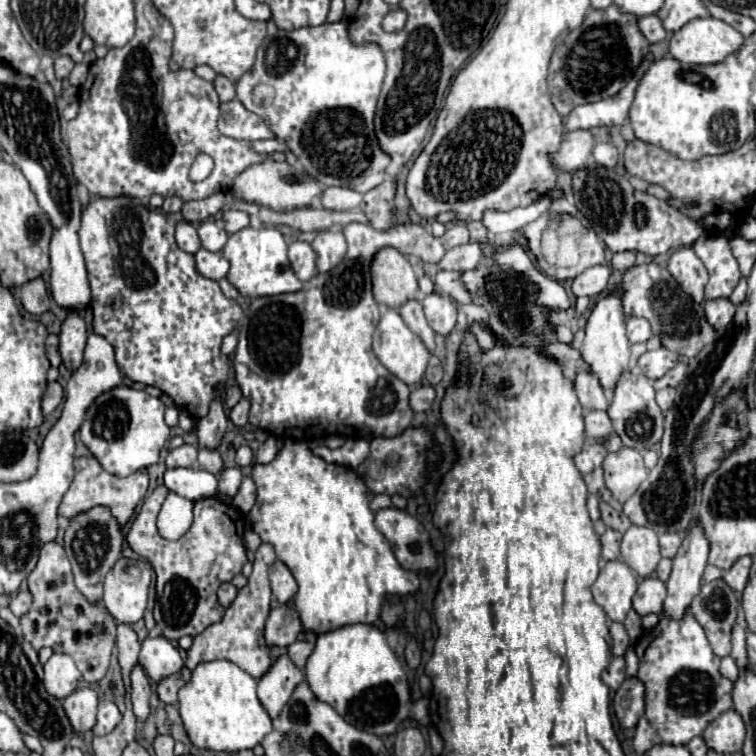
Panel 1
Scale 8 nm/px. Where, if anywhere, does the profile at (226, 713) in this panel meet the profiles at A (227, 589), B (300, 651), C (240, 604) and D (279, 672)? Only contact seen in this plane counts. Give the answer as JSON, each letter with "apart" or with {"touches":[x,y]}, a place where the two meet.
{"A":"apart","B":"apart","C":{"touches":[230,661]},"D":{"touches":[260,700]}}

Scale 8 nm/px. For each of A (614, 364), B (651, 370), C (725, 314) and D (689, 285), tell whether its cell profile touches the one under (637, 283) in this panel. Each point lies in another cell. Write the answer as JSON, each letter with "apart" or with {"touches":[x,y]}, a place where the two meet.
{"A":{"touches":[622,298]},"B":{"touches":[671,351]},"C":{"touches":[706,319]},"D":{"touches":[681,287]}}

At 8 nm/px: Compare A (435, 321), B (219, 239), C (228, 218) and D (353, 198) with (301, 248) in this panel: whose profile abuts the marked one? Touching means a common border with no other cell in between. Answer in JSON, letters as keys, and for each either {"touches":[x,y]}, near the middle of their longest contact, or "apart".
{"A":"apart","B":"apart","C":"apart","D":"apart"}

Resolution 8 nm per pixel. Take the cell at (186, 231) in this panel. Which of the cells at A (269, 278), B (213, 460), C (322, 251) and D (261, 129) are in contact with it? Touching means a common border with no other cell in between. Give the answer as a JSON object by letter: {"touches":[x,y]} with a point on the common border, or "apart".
{"A":"apart","B":"apart","C":"apart","D":"apart"}

